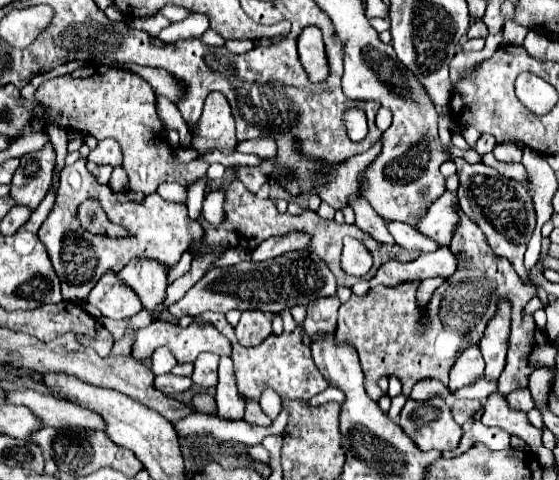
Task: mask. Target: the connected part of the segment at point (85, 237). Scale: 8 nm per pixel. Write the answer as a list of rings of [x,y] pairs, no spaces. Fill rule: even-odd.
[[[86,159],[76,161],[74,165],[66,165],[60,173],[60,191],[54,203],[50,217],[40,227],[40,241],[44,243],[48,257],[54,265],[56,275],[60,277],[62,297],[66,301],[86,299],[92,287],[106,271],[122,271],[130,259],[154,259],[166,267],[166,273],[178,263],[180,255],[188,249],[190,239],[198,239],[202,229],[198,221],[192,221],[186,211],[186,203],[164,201],[160,195],[152,193],[148,197],[138,195],[134,191],[114,193],[108,185],[100,185],[86,169]],[[96,197],[106,211],[112,223],[128,227],[134,235],[128,239],[108,239],[100,235],[92,235],[80,227],[76,219],[76,207]]]

